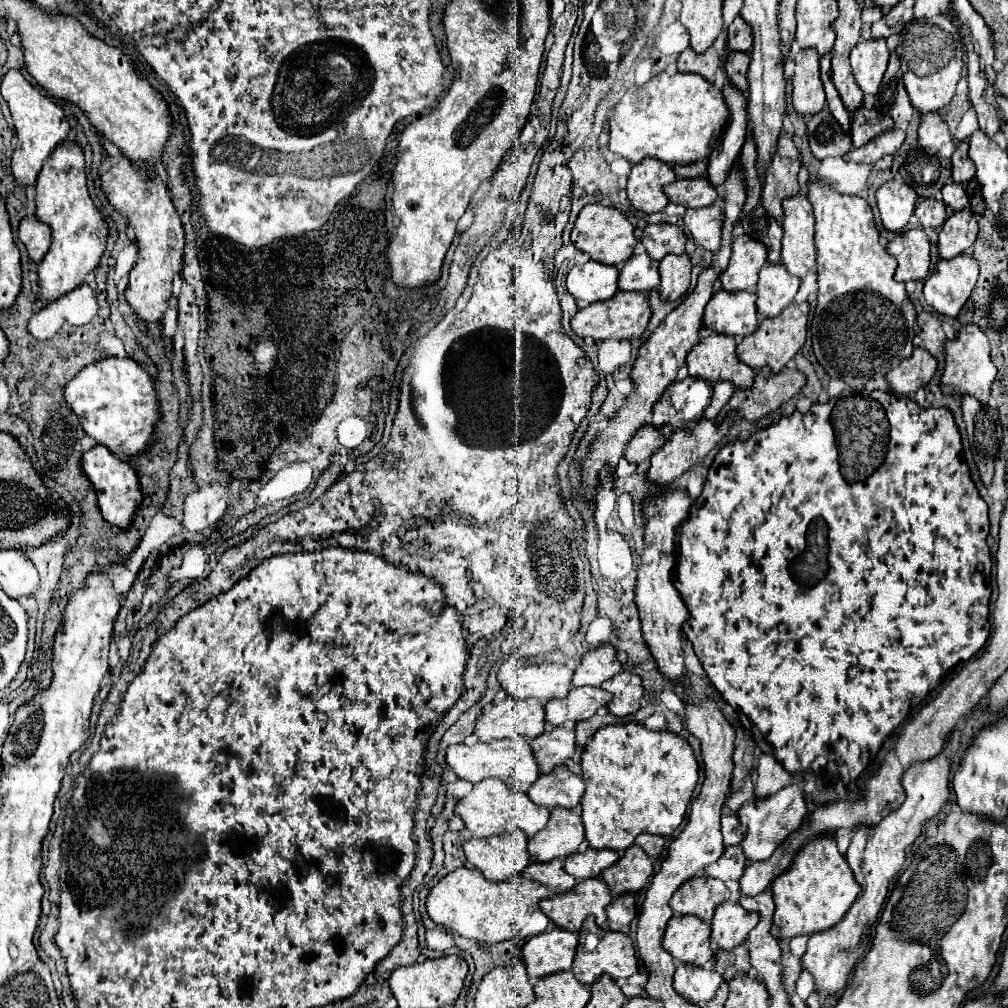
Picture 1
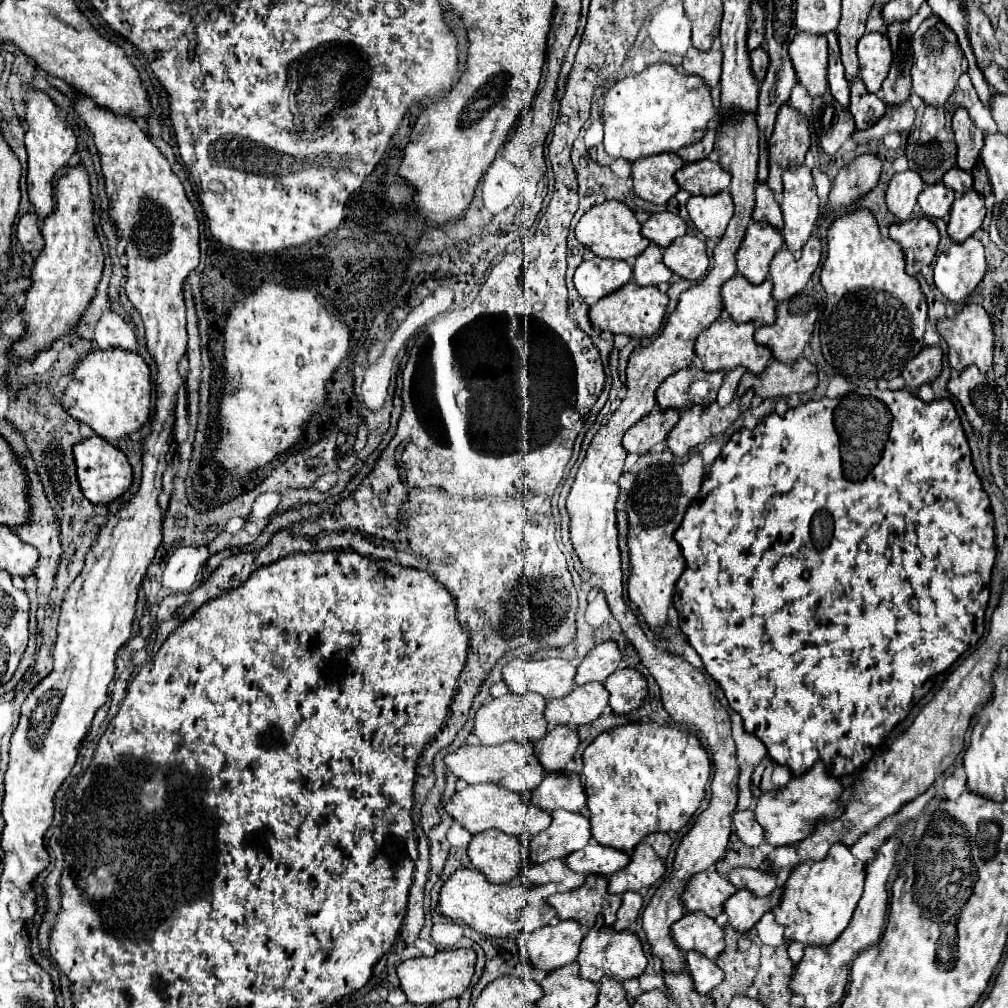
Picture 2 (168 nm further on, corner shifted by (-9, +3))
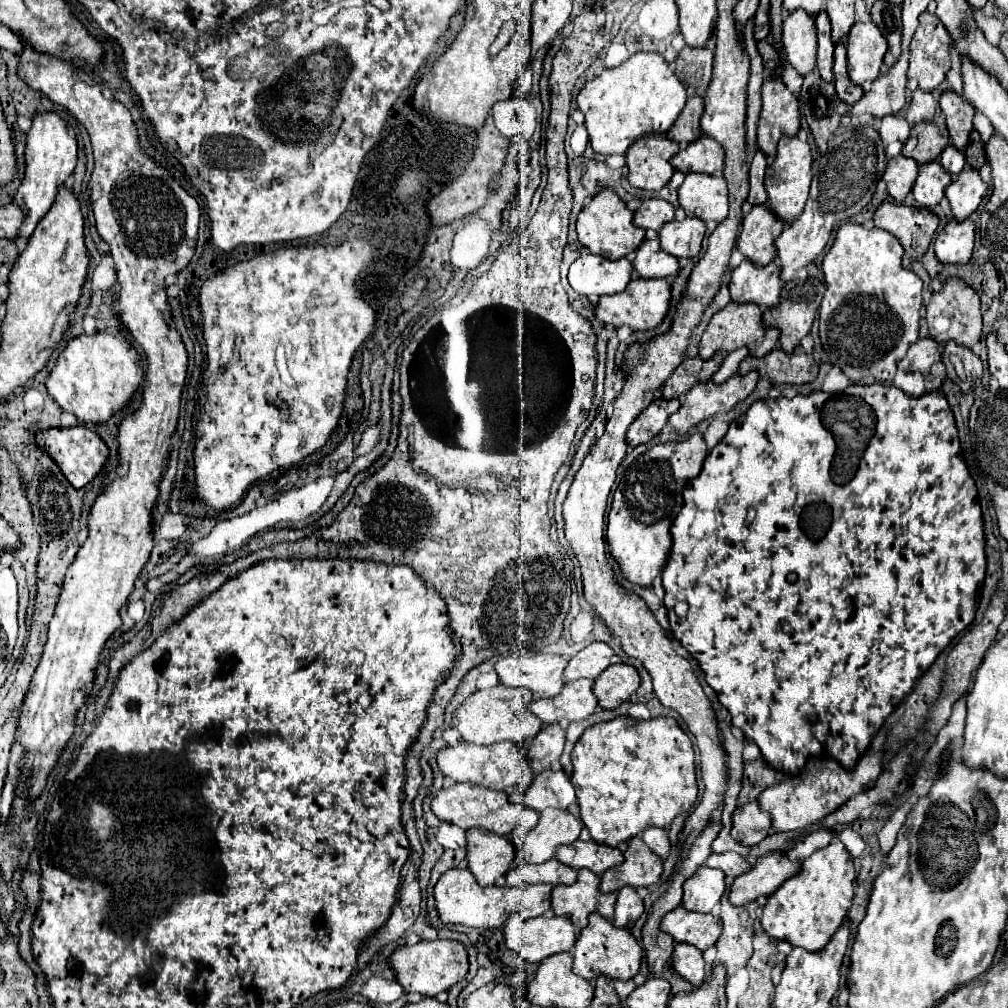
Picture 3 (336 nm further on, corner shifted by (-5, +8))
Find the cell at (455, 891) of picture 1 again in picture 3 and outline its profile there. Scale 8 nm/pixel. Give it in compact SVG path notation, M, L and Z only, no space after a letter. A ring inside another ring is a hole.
M450 869L440 877L434 887L436 907L442 923L458 923L466 927L480 929L498 929L510 915L518 913L522 907L528 917L544 915L550 909L550 891L552 885L520 885L520 887L480 887L470 869Z

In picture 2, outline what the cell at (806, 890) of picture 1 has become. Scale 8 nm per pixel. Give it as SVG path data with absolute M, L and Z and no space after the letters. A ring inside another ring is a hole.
M840 844L832 846L824 860L796 866L782 888L780 904L772 910L776 924L784 926L784 938L788 942L802 942L804 946L834 942L848 926L858 900L862 898L864 876L864 862L854 858L848 846Z

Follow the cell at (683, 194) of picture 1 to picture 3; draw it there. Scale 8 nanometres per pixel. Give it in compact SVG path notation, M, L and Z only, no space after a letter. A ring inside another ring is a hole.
M700 135L692 145L686 145L672 157L672 167L682 173L722 173L724 149L708 135Z

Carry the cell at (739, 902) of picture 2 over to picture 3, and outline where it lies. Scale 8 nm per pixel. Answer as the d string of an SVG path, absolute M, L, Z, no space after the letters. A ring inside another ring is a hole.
M772 851L756 859L752 869L744 877L736 877L730 887L730 903L746 905L756 901L760 895L770 895L788 877L794 877L800 869L796 865L800 859L790 861L784 851Z

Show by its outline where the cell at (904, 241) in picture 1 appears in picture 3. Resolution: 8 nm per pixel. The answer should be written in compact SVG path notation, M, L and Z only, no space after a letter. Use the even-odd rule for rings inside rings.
M882 201L874 213L874 225L892 233L904 247L904 265L920 259L936 233L940 219L924 207L908 207Z

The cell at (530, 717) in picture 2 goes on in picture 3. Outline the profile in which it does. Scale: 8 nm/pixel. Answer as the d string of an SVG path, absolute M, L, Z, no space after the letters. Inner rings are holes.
M498 685L494 689L476 691L456 709L454 713L454 729L460 733L464 741L476 743L476 745L492 745L498 741L514 741L524 743L540 731L542 723L536 715L528 711L528 705L532 701L532 693L528 689L514 689L506 685Z

